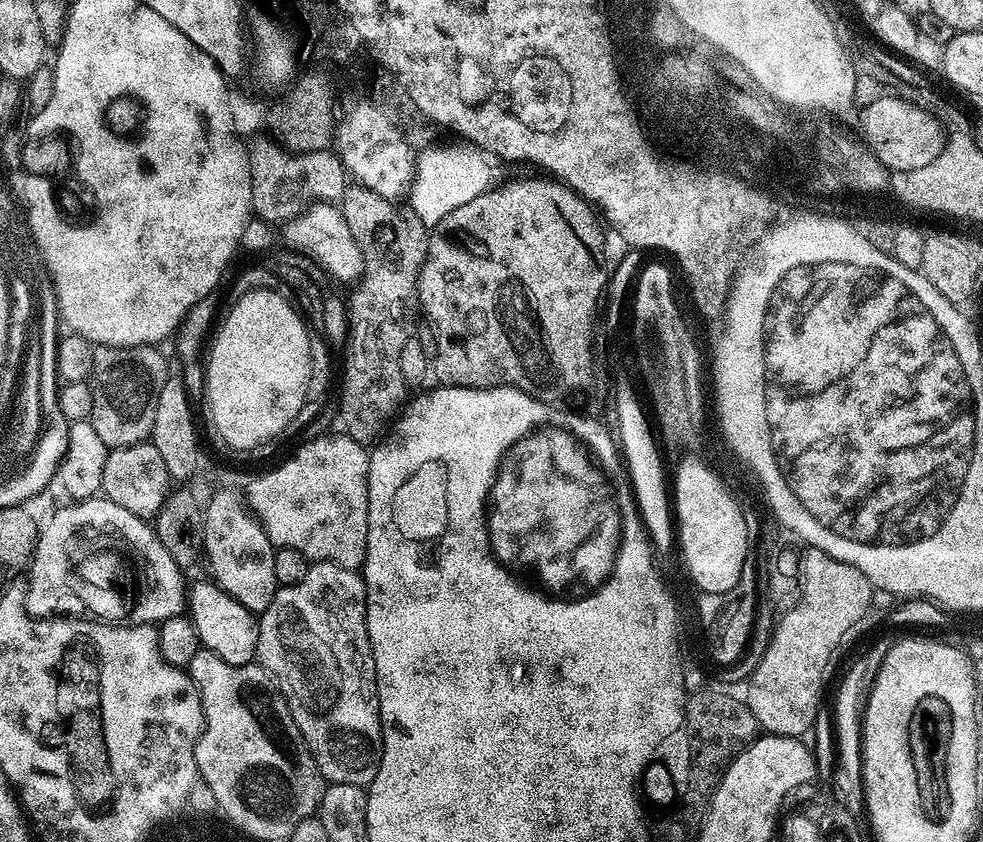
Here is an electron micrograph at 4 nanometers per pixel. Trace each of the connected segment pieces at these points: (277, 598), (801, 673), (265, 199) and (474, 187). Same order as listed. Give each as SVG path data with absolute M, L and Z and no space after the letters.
M322 560L309 563L308 573L306 574L306 578L302 578L302 582L298 582L294 586L277 587L270 606L265 612L259 613L258 616L260 626L258 630L258 646L256 647L258 663L272 677L276 687L284 695L284 701L288 704L290 714L294 718L294 726L298 726L298 730L302 734L306 746L312 752L313 758L318 762L318 770L322 770L324 779L328 784L358 784L367 786L374 778L374 774L378 774L378 766L380 765L380 707L378 706L378 698L376 697L374 658L372 657L370 638L366 630L365 598L366 586L364 585L363 575L359 571L343 568L337 564L331 564Z
M808 548L803 553L800 562L800 578L802 594L798 606L783 613L776 624L776 633L768 640L768 645L759 653L753 670L753 685L751 695L747 701L748 709L754 714L757 725L765 733L773 736L803 737L804 731L811 729L816 722L822 704L816 701L816 696L826 696L824 679L828 676L828 667L832 664L832 655L841 647L841 637L845 631L862 614L866 613L866 606L871 602L873 592L872 583L854 566L846 562L838 562L838 558L830 558L817 548Z
M267 135L247 145L250 182L252 183L252 211L271 226L284 226L316 204L335 205L343 201L344 189L350 177L335 151L291 155Z
M428 148L419 153L416 179L410 193L410 207L423 224L435 226L442 222L442 218L446 218L446 214L450 214L450 210L458 210L458 206L466 206L466 202L497 187L498 182L492 176L498 181L501 179L501 161L490 158L486 152L468 151L472 152L463 152L460 148Z

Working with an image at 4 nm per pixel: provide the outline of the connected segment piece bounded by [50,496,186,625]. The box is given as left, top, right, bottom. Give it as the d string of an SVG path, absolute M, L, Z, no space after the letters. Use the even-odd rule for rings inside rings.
M103 496L68 502L65 505L55 509L54 522L50 524L50 528L56 528L56 532L64 532L64 540L60 540L60 544L64 544L64 552L76 552L76 548L92 548L92 544L88 544L88 528L84 528L84 524L112 524L112 528L120 528L120 544L116 544L116 552L127 554L137 570L138 588L130 610L140 610L140 614L130 616L131 623L155 625L166 618L183 615L186 608L186 588L185 585L182 586L183 571L167 553L166 546L162 545L155 527L149 521L138 518L130 510L115 505ZM80 528L84 528L84 540L80 540L80 544L72 544L72 540L68 540L68 532L80 532Z

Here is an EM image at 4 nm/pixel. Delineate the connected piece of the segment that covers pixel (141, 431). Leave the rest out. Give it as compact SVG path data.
M155 344L138 346L94 347L94 366L90 383L94 394L94 406L90 417L98 438L109 450L145 443L152 435L154 414L158 411L158 394L166 386L170 375L168 360Z

